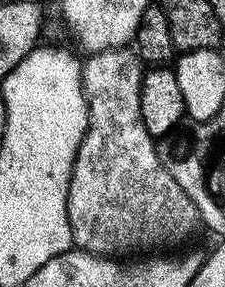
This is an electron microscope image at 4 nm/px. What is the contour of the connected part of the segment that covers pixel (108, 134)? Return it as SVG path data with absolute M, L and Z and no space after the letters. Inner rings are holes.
M121 48L88 54L82 62L82 73L84 98L88 102L88 130L76 153L72 165L72 183L68 189L68 219L73 243L88 254L123 259L141 252L160 252L163 246L176 246L186 241L196 229L201 229L199 209L184 190L183 184L175 179L166 162L164 166L152 143L155 142L153 135L148 133L146 124L142 124L142 63L135 49Z

